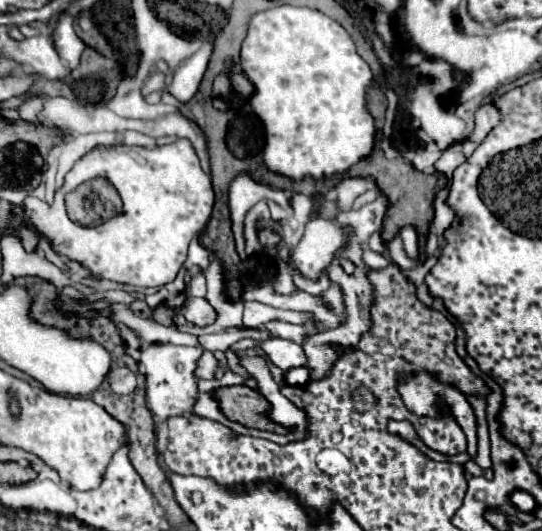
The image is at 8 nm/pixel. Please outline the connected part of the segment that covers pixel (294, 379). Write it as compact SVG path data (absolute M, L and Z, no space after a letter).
M295 367L289 369L285 375L287 385L305 385L311 381L311 369L309 367Z

